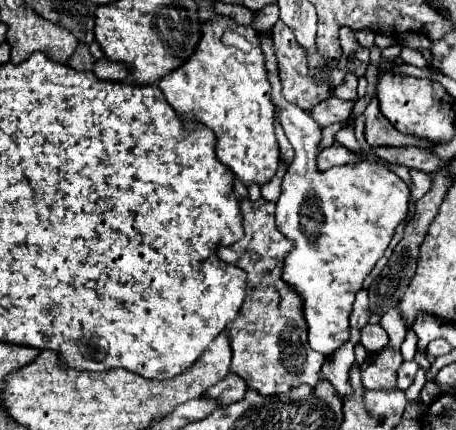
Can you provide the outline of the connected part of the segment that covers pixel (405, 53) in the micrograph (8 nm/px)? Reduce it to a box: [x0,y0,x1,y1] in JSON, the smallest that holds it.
[401,48,429,68]

